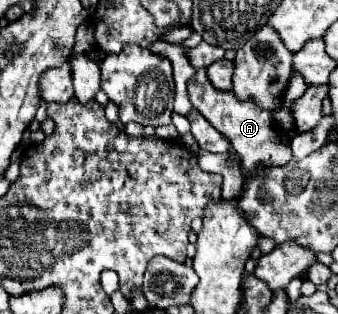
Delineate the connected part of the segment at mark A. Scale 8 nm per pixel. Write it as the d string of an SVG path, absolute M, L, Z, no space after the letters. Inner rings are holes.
M205 70L195 72L187 84L187 90L191 104L207 118L213 128L217 128L231 142L231 148L241 158L243 172L253 172L259 168L259 164L267 164L267 168L271 168L283 166L291 160L291 144L283 144L283 140L275 136L275 118L271 112L261 110L253 100L237 100L233 92L219 92L211 86Z

